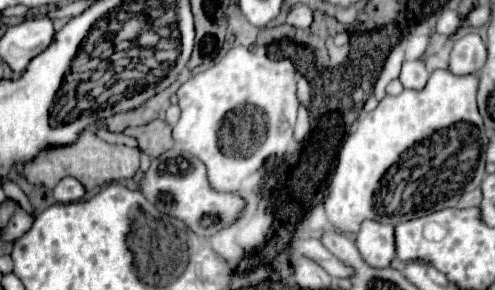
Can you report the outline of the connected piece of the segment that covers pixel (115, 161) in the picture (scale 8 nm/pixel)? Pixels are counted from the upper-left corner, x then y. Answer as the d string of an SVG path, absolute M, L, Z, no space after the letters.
M85 130L85 132L81 132L81 136L75 144L41 152L33 162L25 164L21 168L21 172L27 176L27 180L31 184L43 184L45 188L55 188L63 178L73 176L87 190L95 190L97 186L103 186L105 182L119 182L119 180L133 178L139 172L139 158L141 158L139 146L131 148L131 146L123 146L123 144L109 144L109 142L101 140L95 132Z

